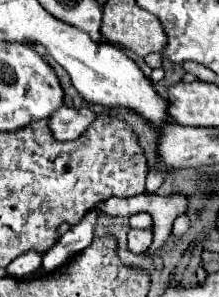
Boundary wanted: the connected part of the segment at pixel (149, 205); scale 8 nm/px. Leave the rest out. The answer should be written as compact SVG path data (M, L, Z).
M143 193L143 195L135 195L127 199L111 197L103 205L99 205L99 211L110 216L127 217L139 212L149 213L153 217L155 241L147 253L153 257L153 253L167 241L173 221L187 211L187 197L183 195L161 197L161 195L151 195L151 193Z

